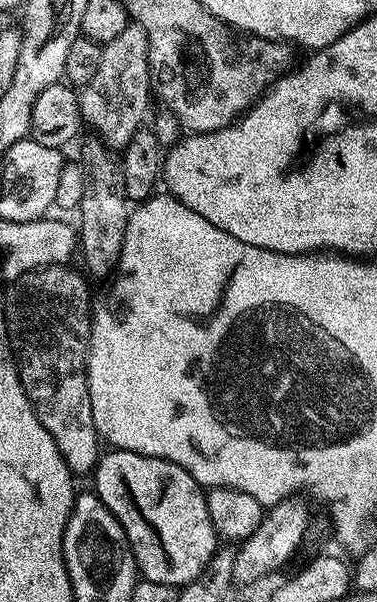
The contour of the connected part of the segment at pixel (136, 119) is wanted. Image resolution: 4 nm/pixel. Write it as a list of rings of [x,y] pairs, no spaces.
[[[128,23],[125,31],[117,35],[101,51],[101,64],[97,66],[97,75],[79,93],[80,115],[82,124],[91,128],[96,138],[111,151],[121,151],[133,139],[133,131],[137,131],[143,124],[143,116],[147,113],[147,104],[152,104],[151,72],[147,63],[147,36],[140,25]]]

